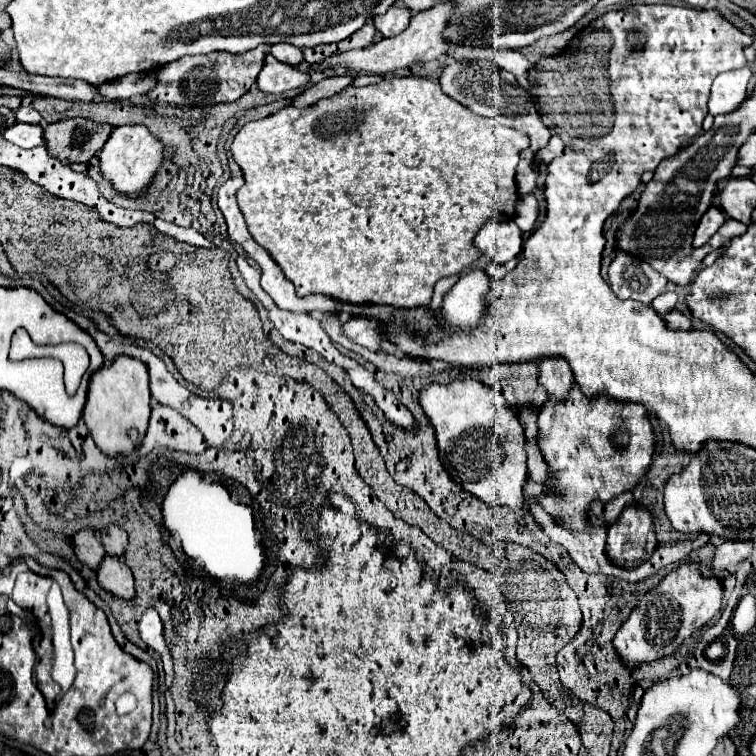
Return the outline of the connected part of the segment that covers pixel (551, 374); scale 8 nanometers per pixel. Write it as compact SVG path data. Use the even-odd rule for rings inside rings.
M547 357L539 361L539 385L543 385L551 397L567 397L573 383L575 377L563 357Z

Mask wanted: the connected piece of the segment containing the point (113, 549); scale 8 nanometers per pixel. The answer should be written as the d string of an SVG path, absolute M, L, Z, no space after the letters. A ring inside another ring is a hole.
M109 525L109 527L101 529L101 541L103 541L103 547L109 555L123 557L125 549L127 549L127 533L121 527Z

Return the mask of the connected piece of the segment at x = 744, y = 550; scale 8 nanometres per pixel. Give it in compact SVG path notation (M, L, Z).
M727 539L727 541L723 541L717 547L715 559L713 559L713 567L725 569L729 565L737 565L737 563L745 561L751 553L753 553L753 541L733 541L733 539Z

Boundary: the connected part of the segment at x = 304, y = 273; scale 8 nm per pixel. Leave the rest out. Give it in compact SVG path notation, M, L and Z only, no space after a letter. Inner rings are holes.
M409 75L367 87L349 85L341 93L329 99L321 99L311 107L305 109L285 107L279 113L273 113L265 119L249 121L235 135L231 143L231 153L245 177L245 185L239 189L237 201L241 213L245 215L249 233L263 249L267 249L273 261L293 281L299 297L321 293L345 303L385 303L395 307L417 307L431 303L433 287L441 277L461 273L481 255L473 247L473 239L475 233L479 233L479 229L487 221L495 219L497 215L507 215L507 217L513 215L515 197L519 197L515 185L515 167L519 163L519 151L525 147L529 147L527 135L503 127L495 119L475 115L471 109L463 107L461 103L445 95L439 83L429 81L425 77Z

